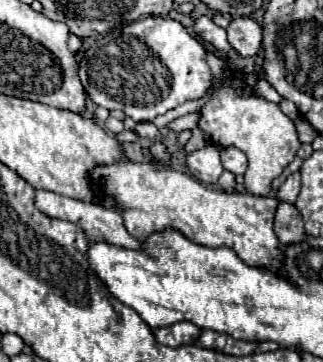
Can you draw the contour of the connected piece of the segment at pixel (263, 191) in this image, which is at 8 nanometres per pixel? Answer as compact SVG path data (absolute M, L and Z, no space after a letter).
M225 80L213 82L209 92L213 92L213 96L199 110L199 128L209 136L213 144L235 146L247 154L249 166L244 173L244 186L238 185L237 191L244 192L246 189L252 194L267 196L271 191L273 178L277 178L295 158L301 144L293 122L281 112L277 104L267 102L265 98L255 94L239 96L237 88L225 84Z

